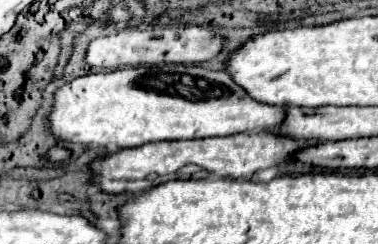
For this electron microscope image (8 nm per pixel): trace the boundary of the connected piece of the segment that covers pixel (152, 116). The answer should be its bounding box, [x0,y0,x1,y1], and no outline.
[47,65,285,147]

